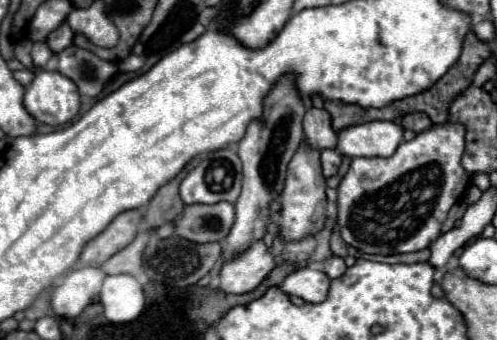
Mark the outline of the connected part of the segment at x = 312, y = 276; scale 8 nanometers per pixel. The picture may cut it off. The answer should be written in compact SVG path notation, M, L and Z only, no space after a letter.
M305 266L289 274L279 288L285 294L295 294L303 298L305 302L323 302L329 294L329 286L331 286L331 280L325 272Z

